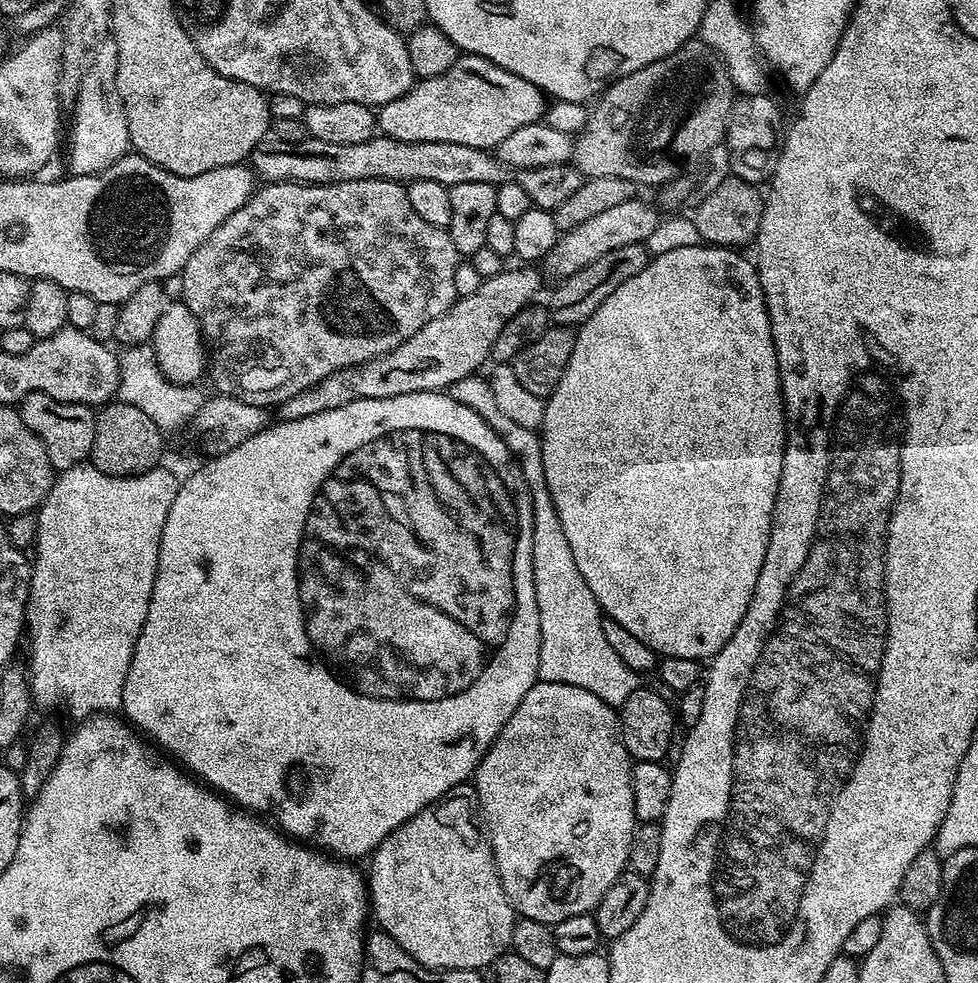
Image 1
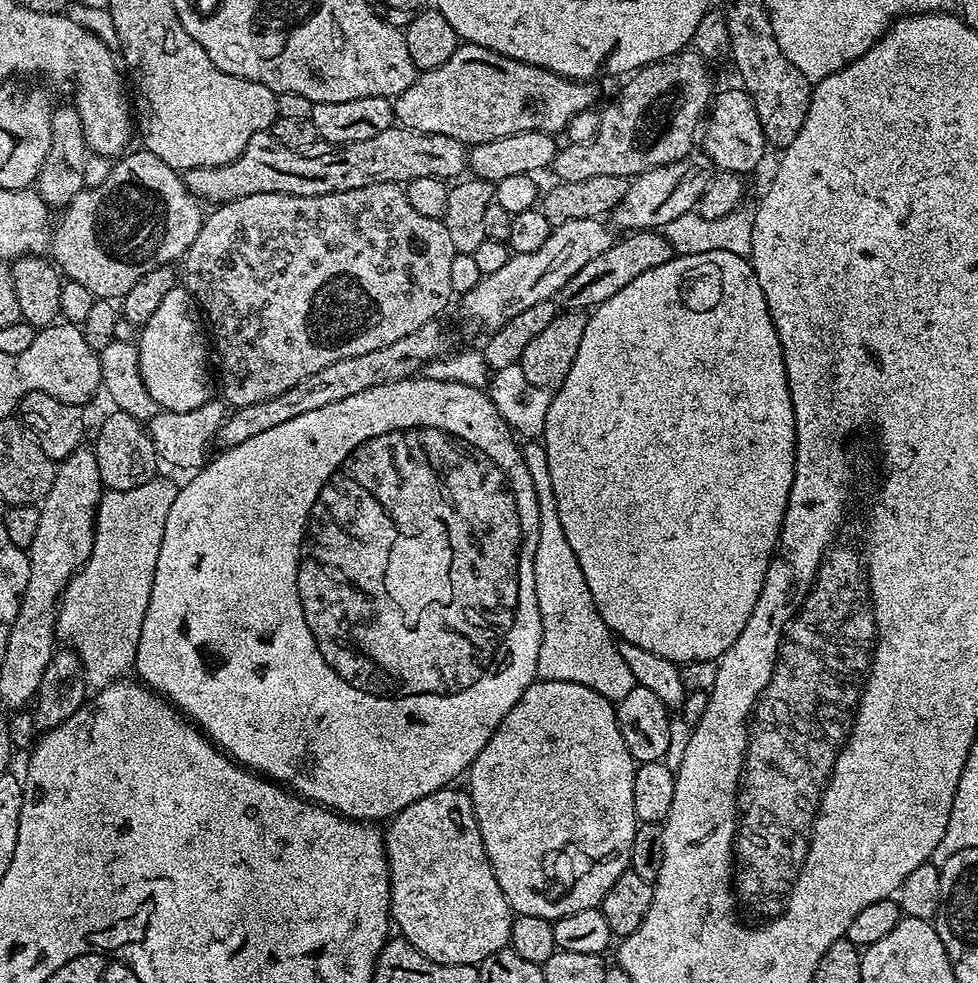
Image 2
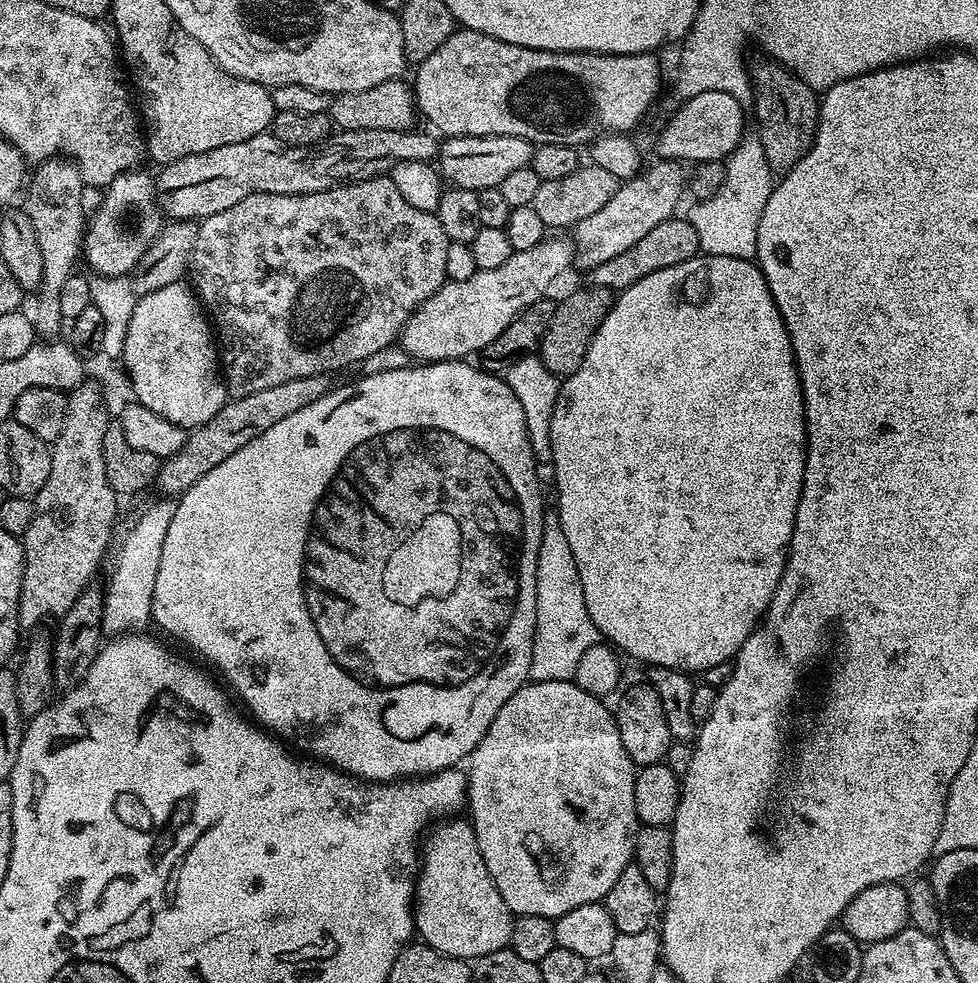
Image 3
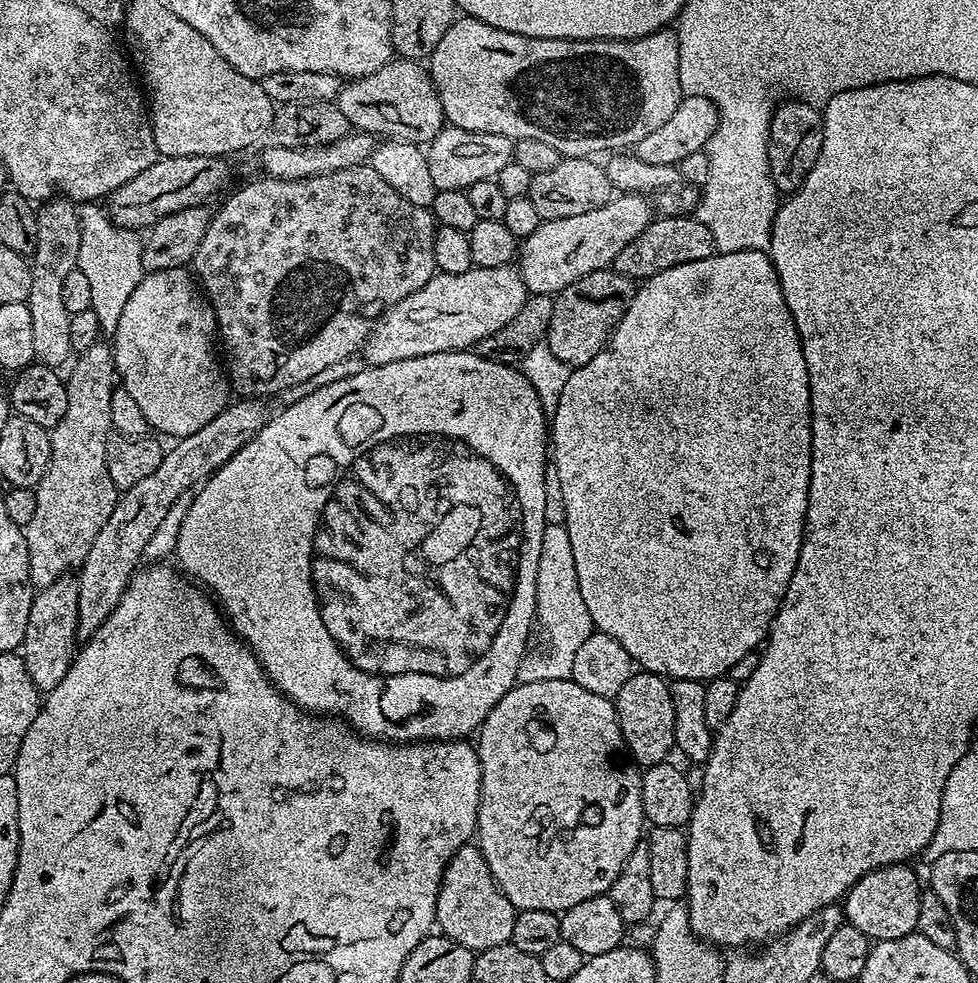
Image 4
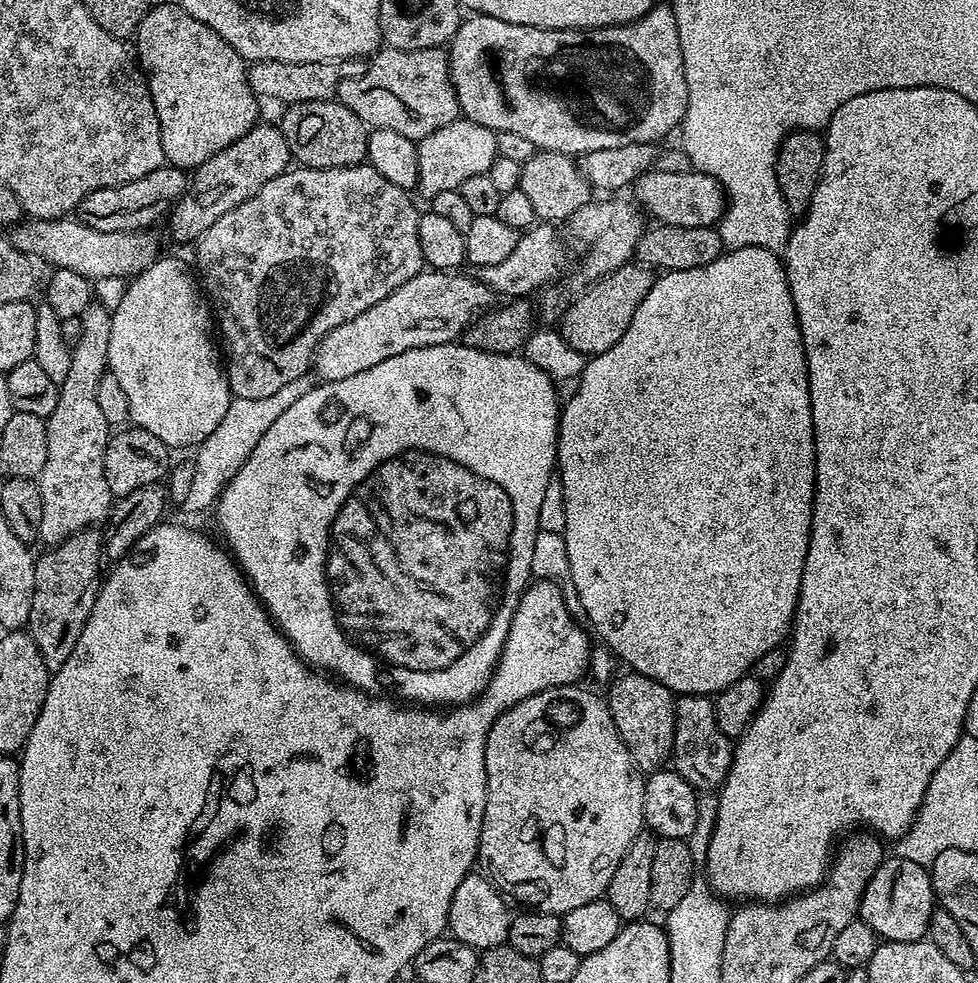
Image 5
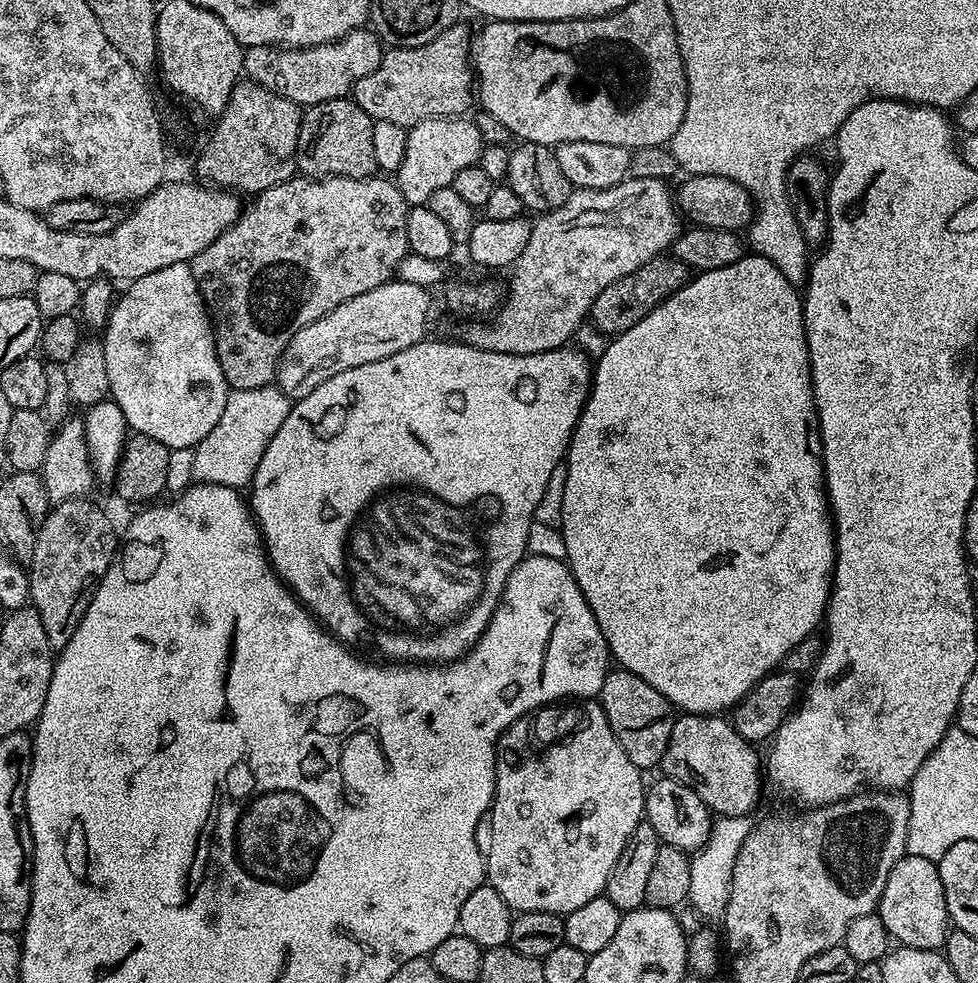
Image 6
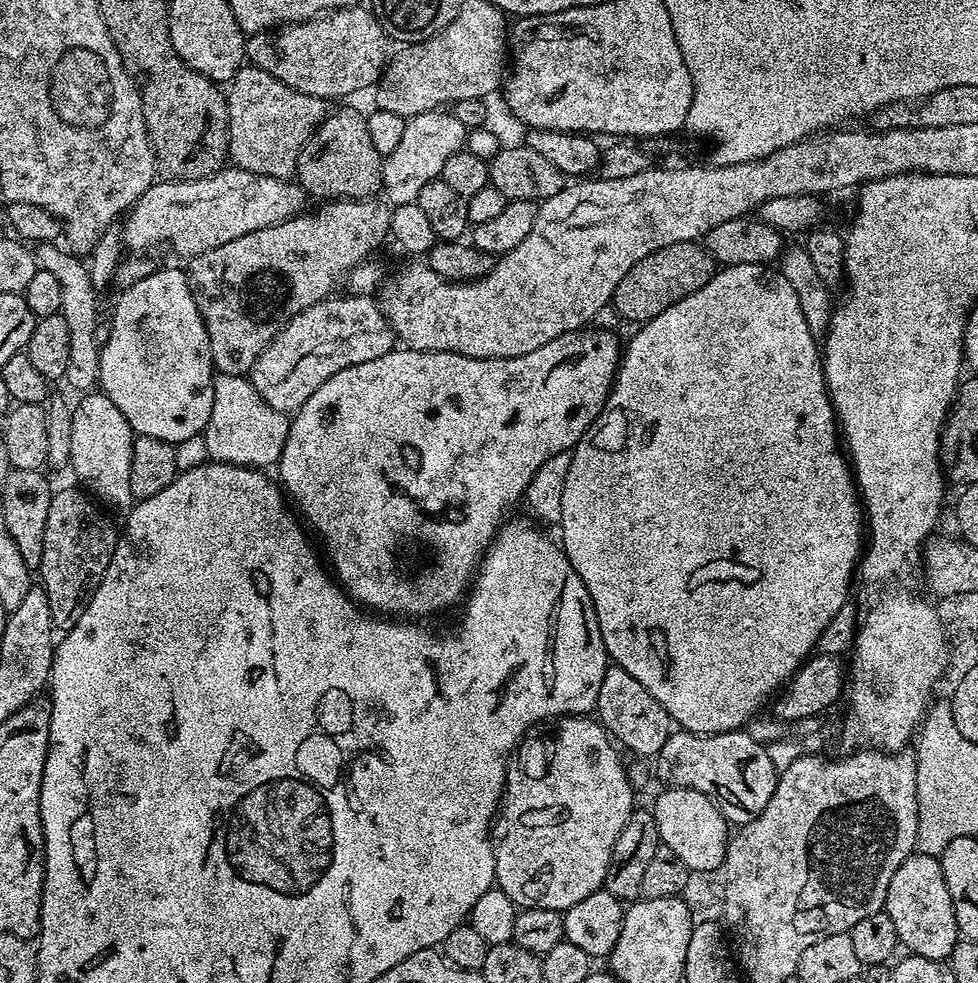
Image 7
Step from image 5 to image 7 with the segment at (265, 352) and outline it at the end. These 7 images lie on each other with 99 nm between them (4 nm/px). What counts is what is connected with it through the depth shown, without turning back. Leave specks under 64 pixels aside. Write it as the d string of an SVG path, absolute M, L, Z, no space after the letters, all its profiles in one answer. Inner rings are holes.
M369 198L367 200L328 200L320 209L317 210L316 216L301 214L291 216L289 220L278 222L269 228L254 230L250 234L242 234L242 238L234 238L234 242L226 242L222 246L214 246L214 250L206 250L202 254L191 257L187 261L186 271L188 273L188 285L194 294L194 302L198 306L198 314L202 314L202 322L206 326L206 334L210 338L210 354L212 355L212 366L217 373L222 375L238 375L247 377L252 371L254 362L262 354L262 350L268 348L268 343L284 329L284 325L290 323L299 312L314 306L319 300L327 300L337 291L336 283L343 281L347 277L351 268L358 267L359 264L365 263L368 256L380 243L390 236L390 218L392 217L392 208L389 207L383 199Z

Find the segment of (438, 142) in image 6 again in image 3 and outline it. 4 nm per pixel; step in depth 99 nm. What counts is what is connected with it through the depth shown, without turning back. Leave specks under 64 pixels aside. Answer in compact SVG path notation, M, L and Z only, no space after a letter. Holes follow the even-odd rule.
M449 136L438 148L438 171L449 185L481 192L483 188L500 187L502 178L507 178L512 171L529 167L533 151L532 141L517 136Z

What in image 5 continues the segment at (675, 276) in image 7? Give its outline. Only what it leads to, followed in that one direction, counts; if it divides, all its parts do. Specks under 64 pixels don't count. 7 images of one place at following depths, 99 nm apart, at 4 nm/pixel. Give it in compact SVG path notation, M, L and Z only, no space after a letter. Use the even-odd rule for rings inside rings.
M629 262L618 270L593 280L588 289L569 306L558 324L558 331L563 336L573 353L581 352L581 357L591 358L610 350L622 334L626 334L626 326L630 326L630 318L634 318L634 310L638 310L642 298L650 294L650 286L654 279L653 269L645 268L639 262Z

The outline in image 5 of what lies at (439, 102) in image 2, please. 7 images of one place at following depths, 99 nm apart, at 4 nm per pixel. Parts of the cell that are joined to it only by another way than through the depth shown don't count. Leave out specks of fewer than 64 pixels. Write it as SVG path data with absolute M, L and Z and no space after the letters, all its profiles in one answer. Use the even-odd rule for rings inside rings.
M657 2L645 16L634 22L609 28L539 28L522 26L514 22L502 22L502 18L472 14L461 19L460 28L453 34L446 51L452 85L460 103L463 119L478 122L494 133L510 130L513 134L519 134L521 138L534 142L538 150L560 152L563 156L579 158L585 156L590 150L610 150L610 146L630 146L634 142L656 144L672 131L673 135L684 122L688 105L686 74L682 66L682 46L678 42L678 22L674 22L674 10L668 2Z

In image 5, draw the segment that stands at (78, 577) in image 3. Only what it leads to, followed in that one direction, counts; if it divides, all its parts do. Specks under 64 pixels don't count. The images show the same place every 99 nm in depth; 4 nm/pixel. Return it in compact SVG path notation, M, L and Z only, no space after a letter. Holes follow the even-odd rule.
M93 302L82 310L80 315L82 334L71 345L72 357L70 370L64 382L58 385L58 406L46 417L46 466L42 466L38 483L42 494L42 530L40 540L48 546L60 544L70 534L84 528L99 525L99 520L107 521L114 507L114 497L110 486L106 486L104 477L104 459L110 435L110 425L98 406L98 382L108 372L108 355L110 354L110 326L112 313L99 302Z

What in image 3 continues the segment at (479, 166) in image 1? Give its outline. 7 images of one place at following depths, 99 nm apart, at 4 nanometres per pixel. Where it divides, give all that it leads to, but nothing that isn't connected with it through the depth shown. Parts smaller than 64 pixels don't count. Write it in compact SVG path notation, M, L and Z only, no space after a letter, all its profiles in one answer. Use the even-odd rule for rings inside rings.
M340 130L316 144L297 148L287 147L276 136L265 134L246 138L246 142L218 146L218 150L190 154L159 169L160 176L155 177L155 182L160 207L165 217L172 220L199 222L210 214L230 210L230 206L242 202L242 198L250 198L255 192L291 196L314 194L353 180L369 180L372 176L391 173L398 162L435 161L437 137L431 131L416 131Z

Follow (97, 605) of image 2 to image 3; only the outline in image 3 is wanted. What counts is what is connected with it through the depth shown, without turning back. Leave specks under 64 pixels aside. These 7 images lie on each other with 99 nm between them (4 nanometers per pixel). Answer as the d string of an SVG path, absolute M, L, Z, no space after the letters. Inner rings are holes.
M160 498L136 520L136 525L124 536L124 545L116 552L112 573L108 576L108 588L104 592L104 631L108 634L123 634L143 629L152 614L154 578L158 578L158 562L162 558L162 542L166 542L166 529L174 518L176 500Z

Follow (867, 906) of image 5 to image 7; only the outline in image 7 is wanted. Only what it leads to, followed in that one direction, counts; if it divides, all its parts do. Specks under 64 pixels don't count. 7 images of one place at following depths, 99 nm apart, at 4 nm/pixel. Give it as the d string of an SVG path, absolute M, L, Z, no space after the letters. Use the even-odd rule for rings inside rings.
M913 854L905 858L902 866L894 870L894 878L890 878L890 890L886 890L882 910L890 922L894 922L897 941L903 947L905 944L911 955L941 962L951 957L958 939L958 929L944 866L937 857Z

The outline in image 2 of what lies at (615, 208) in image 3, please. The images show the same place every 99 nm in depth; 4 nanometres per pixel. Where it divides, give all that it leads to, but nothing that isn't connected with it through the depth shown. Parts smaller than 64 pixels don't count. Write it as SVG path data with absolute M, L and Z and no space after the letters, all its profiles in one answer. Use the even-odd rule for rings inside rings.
M693 150L678 162L670 162L631 177L626 198L622 198L614 213L615 227L628 228L624 230L663 230L670 222L674 222L674 218L682 218L682 214L697 207L717 171L716 165L704 151Z

